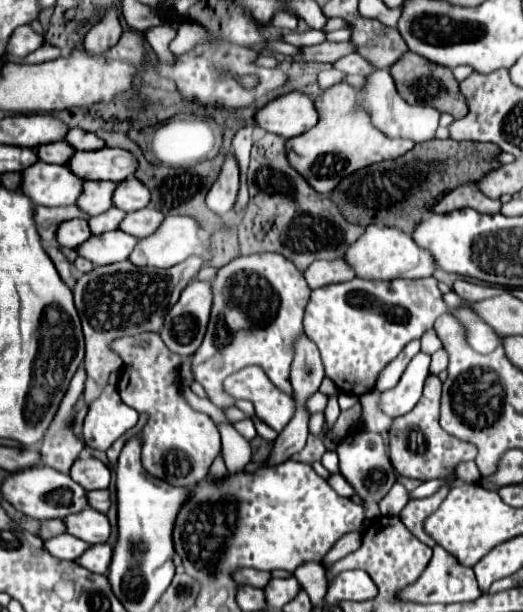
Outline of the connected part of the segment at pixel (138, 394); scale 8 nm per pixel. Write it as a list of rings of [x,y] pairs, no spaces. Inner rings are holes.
[[[159,333],[119,337],[111,343],[111,349],[123,359],[123,373],[117,383],[117,391],[123,403],[139,413],[149,413],[147,425],[139,432],[145,450],[143,467],[153,477],[175,487],[189,487],[205,479],[213,459],[221,451],[221,437],[211,417],[195,411],[181,393],[181,355],[171,353]],[[139,341],[147,341],[149,345],[137,347]]]

